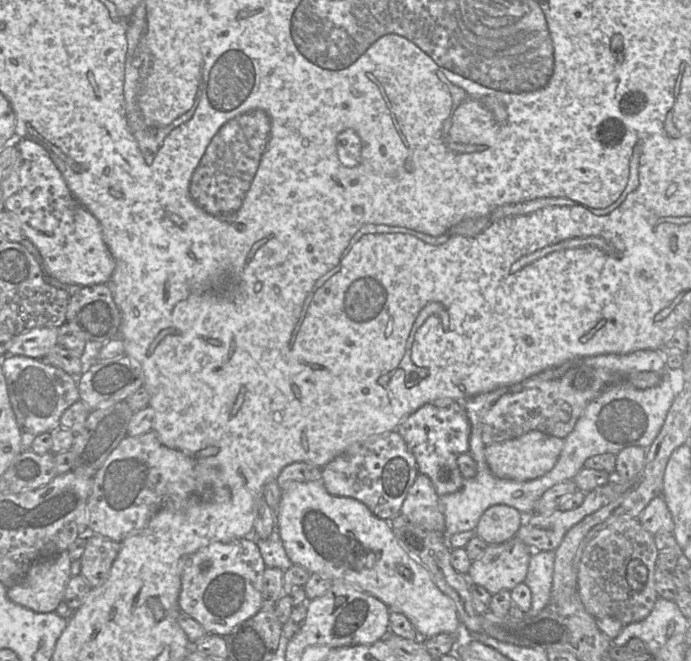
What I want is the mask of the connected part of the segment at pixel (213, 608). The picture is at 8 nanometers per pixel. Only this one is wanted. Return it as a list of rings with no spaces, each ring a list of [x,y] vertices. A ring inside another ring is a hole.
[[[253,537],[231,542],[212,542],[185,560],[178,598],[179,610],[200,623],[207,633],[226,637],[236,625],[261,609],[265,568]]]

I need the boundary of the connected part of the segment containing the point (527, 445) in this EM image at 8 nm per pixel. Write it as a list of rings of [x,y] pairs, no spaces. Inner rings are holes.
[[[530,431],[516,439],[485,447],[485,460],[493,475],[501,479],[525,482],[537,479],[549,472],[556,464],[564,446],[564,439]]]

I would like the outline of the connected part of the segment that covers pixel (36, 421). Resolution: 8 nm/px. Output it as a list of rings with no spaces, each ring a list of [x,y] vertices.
[[[6,355],[1,359],[1,366],[21,434],[22,451],[29,450],[34,439],[60,425],[64,411],[80,399],[77,376],[23,355]]]

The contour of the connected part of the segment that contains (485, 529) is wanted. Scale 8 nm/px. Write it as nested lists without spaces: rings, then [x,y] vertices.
[[[502,504],[491,506],[480,517],[475,528],[475,535],[483,539],[487,545],[497,545],[506,542],[516,536],[521,526],[521,516],[525,517],[513,507]]]

